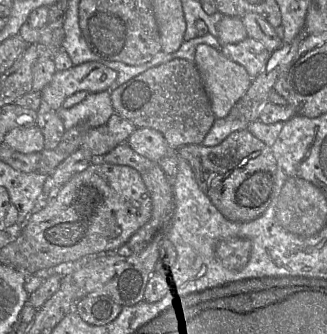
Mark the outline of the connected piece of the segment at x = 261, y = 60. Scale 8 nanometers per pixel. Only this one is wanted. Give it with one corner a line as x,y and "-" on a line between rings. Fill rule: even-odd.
250,37
236,44
222,45
220,51
228,59
243,66
252,80
265,68
272,53
260,41

